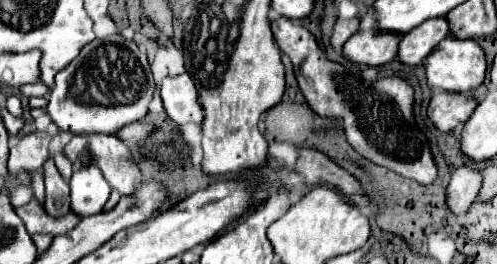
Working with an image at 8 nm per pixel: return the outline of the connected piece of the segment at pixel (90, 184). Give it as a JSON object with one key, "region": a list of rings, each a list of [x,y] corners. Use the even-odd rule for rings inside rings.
{"region":[[[98,166],[80,168],[72,174],[72,210],[78,216],[100,214],[106,204],[106,180]]]}

